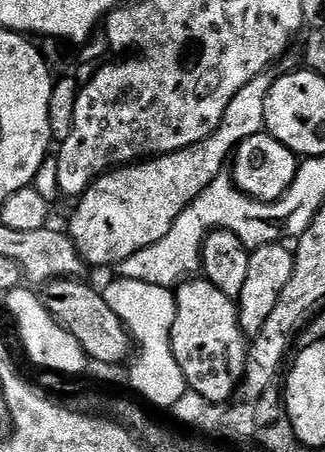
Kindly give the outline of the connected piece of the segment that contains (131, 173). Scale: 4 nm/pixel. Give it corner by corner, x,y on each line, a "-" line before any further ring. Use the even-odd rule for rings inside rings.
259,74
225,108
221,124
205,140
172,154
140,160
103,175
78,199
69,233
77,252
88,267
111,266
123,262
137,251
152,246
173,228
177,216
218,174
224,173
236,146
249,136
264,133
265,100
276,75
-
227,162
227,163
226,163
-
225,165
225,166
223,166

